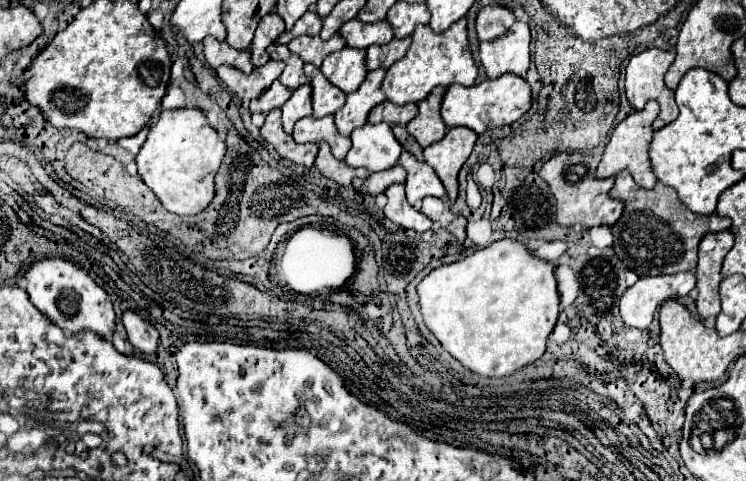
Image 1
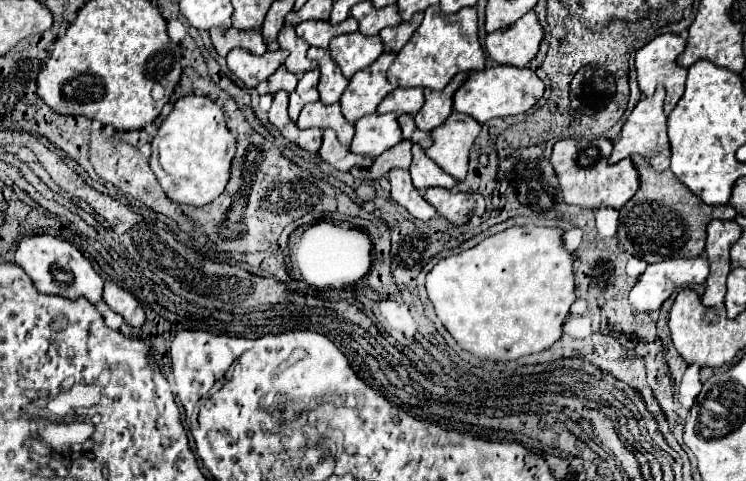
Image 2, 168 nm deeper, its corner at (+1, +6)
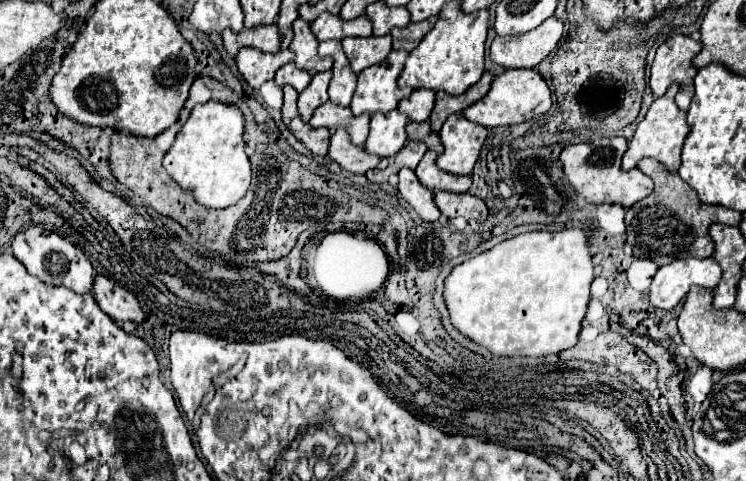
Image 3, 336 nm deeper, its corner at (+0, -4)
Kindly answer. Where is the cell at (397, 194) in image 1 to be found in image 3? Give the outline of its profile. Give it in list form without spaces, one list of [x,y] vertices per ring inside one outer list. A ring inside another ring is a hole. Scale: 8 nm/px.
[[[402,168],[398,172],[398,190],[400,196],[406,200],[406,204],[424,220],[424,222],[434,222],[440,218],[440,212],[434,204],[434,196],[428,188],[422,188],[422,184],[418,184],[418,178],[414,176],[414,172],[410,168]]]

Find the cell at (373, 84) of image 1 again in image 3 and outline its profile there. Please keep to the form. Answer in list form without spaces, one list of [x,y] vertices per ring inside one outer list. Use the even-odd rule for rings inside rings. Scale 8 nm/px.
[[[390,52],[382,64],[370,66],[358,74],[358,86],[350,104],[354,116],[390,112],[404,98],[404,92],[398,90],[396,80],[404,68],[408,54]]]

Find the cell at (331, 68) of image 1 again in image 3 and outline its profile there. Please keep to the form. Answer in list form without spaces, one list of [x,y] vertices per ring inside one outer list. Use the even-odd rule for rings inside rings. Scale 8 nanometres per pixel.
[[[368,36],[368,38],[344,38],[342,40],[344,54],[352,66],[354,74],[360,74],[364,68],[384,62],[392,50],[390,36]]]

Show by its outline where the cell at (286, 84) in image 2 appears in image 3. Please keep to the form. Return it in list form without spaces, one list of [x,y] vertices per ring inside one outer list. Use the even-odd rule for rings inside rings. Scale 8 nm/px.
[[[290,62],[290,64],[282,66],[282,68],[276,72],[274,82],[276,82],[276,86],[280,86],[280,88],[284,88],[284,86],[288,84],[288,86],[292,86],[296,92],[302,92],[302,90],[308,86],[310,76],[308,76],[308,72],[298,70],[298,68],[294,66],[294,62]]]

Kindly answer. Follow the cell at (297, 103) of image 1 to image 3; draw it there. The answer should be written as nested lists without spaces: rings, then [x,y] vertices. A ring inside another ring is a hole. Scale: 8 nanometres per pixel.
[[[320,72],[310,80],[306,90],[298,96],[298,112],[302,122],[308,122],[312,112],[328,100],[328,82],[330,82],[330,72]]]

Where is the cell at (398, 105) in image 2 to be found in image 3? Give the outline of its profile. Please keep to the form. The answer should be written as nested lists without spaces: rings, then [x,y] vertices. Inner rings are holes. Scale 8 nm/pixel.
[[[424,88],[422,90],[414,90],[408,98],[400,100],[398,110],[402,114],[406,114],[414,122],[424,122],[424,120],[428,120],[430,112],[434,108],[434,96],[436,96],[434,92],[424,90]]]

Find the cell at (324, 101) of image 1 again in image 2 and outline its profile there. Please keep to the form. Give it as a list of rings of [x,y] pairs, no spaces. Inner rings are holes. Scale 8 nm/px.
[[[309,48],[307,56],[315,58],[319,62],[319,70],[321,70],[321,82],[319,82],[321,102],[325,102],[325,104],[339,102],[339,98],[345,92],[349,80],[345,80],[345,76],[341,74],[341,68],[333,62],[329,50]]]

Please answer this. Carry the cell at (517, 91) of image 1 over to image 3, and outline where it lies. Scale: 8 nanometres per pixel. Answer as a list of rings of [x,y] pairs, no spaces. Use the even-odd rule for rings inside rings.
[[[506,70],[504,74],[492,80],[490,92],[482,100],[468,106],[462,114],[470,122],[476,122],[484,128],[496,128],[496,126],[512,126],[512,124],[526,122],[538,114],[544,114],[550,108],[550,104],[552,104],[550,88],[536,70]],[[530,108],[532,108],[532,114],[530,114]]]

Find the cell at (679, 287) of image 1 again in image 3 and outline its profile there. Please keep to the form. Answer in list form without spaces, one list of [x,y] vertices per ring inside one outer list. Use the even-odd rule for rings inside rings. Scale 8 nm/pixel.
[[[714,258],[674,260],[658,268],[650,284],[648,300],[654,308],[672,310],[690,290],[690,286],[702,286],[712,290],[720,282],[720,266]]]

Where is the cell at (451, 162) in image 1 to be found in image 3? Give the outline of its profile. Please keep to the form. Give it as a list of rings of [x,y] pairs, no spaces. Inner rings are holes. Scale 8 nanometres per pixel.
[[[462,114],[450,116],[440,130],[444,154],[438,156],[436,166],[456,176],[471,175],[487,135],[487,128],[466,120]]]

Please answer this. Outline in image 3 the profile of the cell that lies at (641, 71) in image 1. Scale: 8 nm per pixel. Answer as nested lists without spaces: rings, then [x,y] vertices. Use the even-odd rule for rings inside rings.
[[[672,36],[668,38],[654,56],[652,68],[650,68],[650,88],[654,96],[664,96],[666,88],[674,82],[680,86],[680,92],[676,94],[676,106],[686,112],[690,106],[690,100],[694,96],[694,76],[696,68],[692,68],[690,60],[700,52],[702,44],[698,40],[692,40],[690,36]]]

